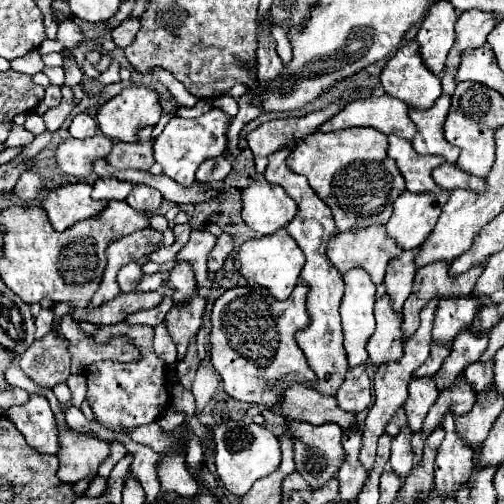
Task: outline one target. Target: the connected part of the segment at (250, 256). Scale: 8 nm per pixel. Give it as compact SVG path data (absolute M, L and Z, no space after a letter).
M280 229L278 233L246 241L234 255L234 263L240 275L254 281L256 285L266 287L276 299L288 299L300 279L300 271L304 267L304 253L296 245L296 241L288 235L288 231Z

